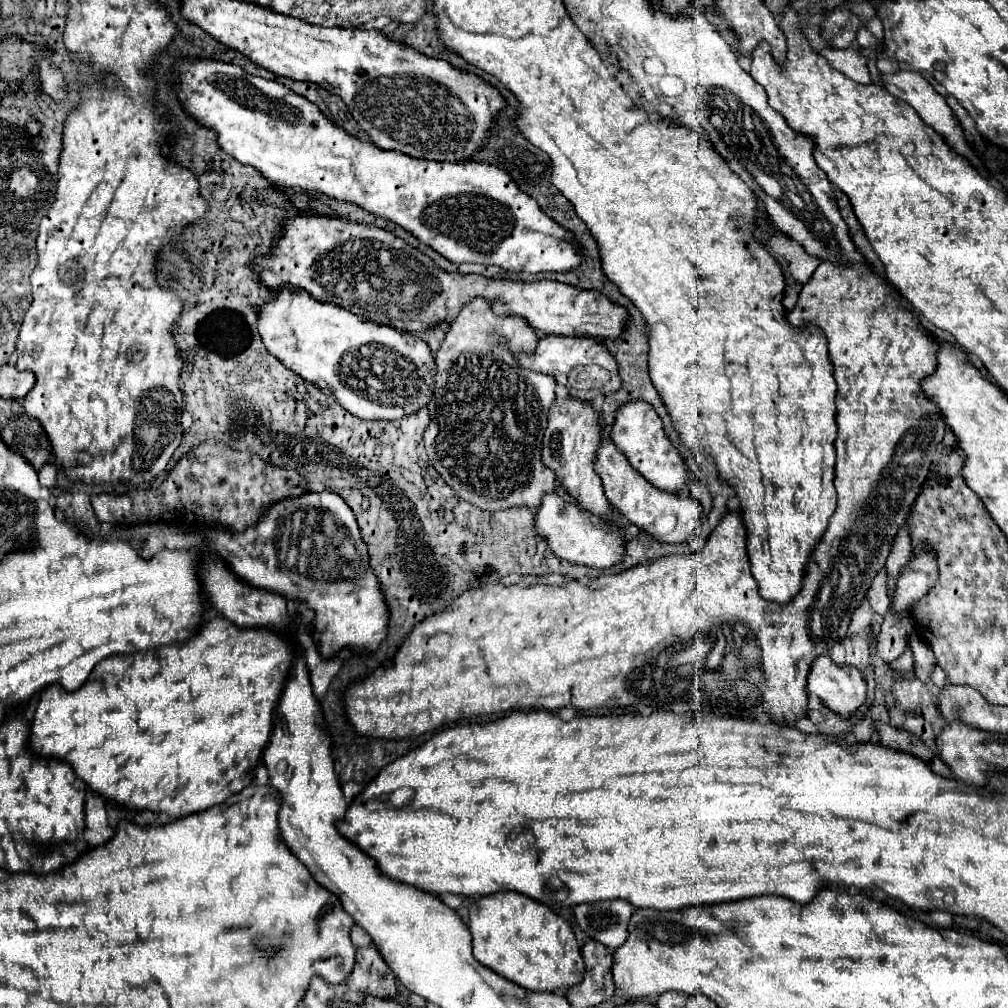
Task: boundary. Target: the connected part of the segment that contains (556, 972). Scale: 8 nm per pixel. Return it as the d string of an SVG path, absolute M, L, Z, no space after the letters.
M500 891L500 895L486 895L476 899L470 905L470 921L468 927L474 937L474 957L496 971L498 975L506 977L508 981L528 989L528 991L566 991L572 985L578 985L584 975L584 959L574 937L570 925L556 915L544 903L536 903L526 895L516 895L514 891Z

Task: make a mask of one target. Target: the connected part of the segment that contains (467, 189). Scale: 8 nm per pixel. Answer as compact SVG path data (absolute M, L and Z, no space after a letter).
M186 55L180 67L180 83L174 93L194 121L216 133L222 151L228 151L228 155L240 163L258 169L272 185L280 189L290 187L316 191L338 201L356 203L366 211L410 231L418 241L430 245L452 263L496 265L504 271L516 273L574 271L582 263L580 247L574 241L564 239L566 229L540 211L536 199L524 193L508 171L502 171L500 167L476 161L440 163L414 159L398 151L382 151L368 141L348 135L342 127L320 113L316 103L310 103L286 85L250 75L242 67L218 59Z

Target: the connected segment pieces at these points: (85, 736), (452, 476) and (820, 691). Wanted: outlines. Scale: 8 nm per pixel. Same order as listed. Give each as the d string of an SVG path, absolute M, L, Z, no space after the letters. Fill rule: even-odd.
M216 617L212 621L206 621L204 627L198 631L198 635L192 637L192 641L188 641L188 643L164 645L164 647L156 647L154 651L140 651L136 655L112 655L112 657L104 659L104 663L98 663L98 667L88 677L88 683L84 683L84 687L80 687L80 691L72 691L72 695L64 695L64 691L60 691L60 687L46 687L40 693L40 703L38 703L38 709L34 713L34 721L30 727L28 751L32 751L34 755L40 755L40 757L60 759L60 761L68 763L74 769L76 777L80 777L92 793L96 793L104 799L110 799L114 803L128 805L130 809L134 809L138 813L148 811L156 819L160 815L168 815L172 821L176 821L176 819L196 813L200 809L210 809L212 805L222 803L228 795L234 795L252 783L254 769L260 765L262 749L266 747L270 731L272 731L274 707L280 697L288 669L292 665L294 651L296 651L294 645L274 631L240 629L224 617Z
M472 299L462 307L458 317L450 323L450 331L436 351L436 375L434 375L434 415L430 425L424 431L424 447L430 459L430 465L442 475L442 479L468 503L488 509L500 511L508 507L528 505L536 509L544 493L556 489L556 475L540 461L542 437L546 427L548 411L554 403L556 381L548 375L532 373L522 369L512 355L506 355L498 345L498 337L504 335L508 339L508 347L512 351L532 351L536 347L538 337L532 331L530 323L526 323L520 315L496 315L492 311L490 299ZM490 365L508 365L512 369L498 369ZM506 439L512 441L512 449L506 449Z
M824 655L816 659L816 667L812 667L808 693L818 695L826 707L848 717L866 701L866 681L856 667L836 665Z

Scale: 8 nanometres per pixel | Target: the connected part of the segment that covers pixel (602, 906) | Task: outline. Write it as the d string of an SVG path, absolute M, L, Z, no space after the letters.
M596 901L596 903L580 903L574 907L574 917L584 933L602 945L616 949L626 939L628 919L632 915L632 905L626 901Z

